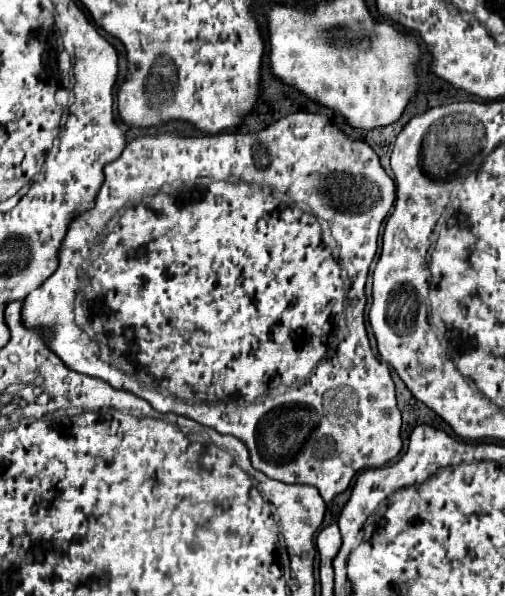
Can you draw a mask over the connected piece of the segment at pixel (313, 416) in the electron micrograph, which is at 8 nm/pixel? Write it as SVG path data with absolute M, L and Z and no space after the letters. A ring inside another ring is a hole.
M292 113L292 115L288 115L288 117L282 117L282 119L280 119L280 121L276 121L276 123L272 123L272 125L270 125L270 127L266 127L266 129L264 129L264 131L260 131L260 133L218 133L218 135L202 135L202 137L180 137L180 135L176 135L176 133L160 133L160 135L144 135L144 137L138 137L138 139L134 139L134 141L132 141L132 143L128 143L128 145L126 145L126 149L124 149L124 151L122 151L122 155L120 155L120 157L118 157L118 159L116 159L116 161L112 161L112 163L108 163L108 165L106 165L106 167L104 167L104 175L106 175L106 179L104 179L104 185L102 185L102 189L100 189L100 193L98 193L98 197L96 197L96 207L94 207L94 209L92 209L92 211L86 211L86 213L84 213L84 215L80 215L80 217L76 217L76 219L74 219L74 221L72 221L72 223L70 223L70 225L72 225L72 227L68 227L68 233L66 233L66 237L64 237L64 243L62 243L62 249L60 249L60 265L58 265L58 269L56 269L56 273L54 273L54 275L52 275L52 277L50 277L50 279L48 279L48 281L44 281L44 283L42 283L42 287L38 287L38 289L36 289L36 291L32 291L32 293L30 293L30 295L28 295L28 299L24 299L24 311L22 311L22 317L24 317L24 323L26 323L26 325L28 325L28 327L40 327L40 329L46 329L46 327L48 327L48 329L52 329L52 331L54 331L54 335L52 335L52 341L50 341L50 345L52 345L52 347L50 347L50 349L52 349L52 351L54 351L54 353L56 353L56 355L58 355L58 357L60 357L60 359L62 359L62 361L64 361L64 363L66 363L66 367L70 367L70 369L72 369L72 371L76 371L76 373L82 373L82 375L88 375L88 377L98 377L98 379L104 379L104 381L108 381L108 383L110 383L110 385L112 385L112 387L114 387L114 389L126 389L126 391L132 391L132 393L134 393L134 395L138 395L138 397L142 397L142 399L146 399L146 401L148 401L148 403L150 403L150 405L152 405L152 407L154 407L154 409L156 409L156 411L160 411L160 413L178 413L178 415L184 415L184 417L190 417L190 419L194 419L194 421L198 421L198 423L202 423L202 425L208 425L208 427L212 427L212 429L216 429L216 431L218 431L218 433L230 433L230 435L234 435L234 437L236 437L236 439L240 439L240 441L242 441L242 443L244 443L244 445L246 445L246 447L248 447L248 451L250 451L250 459L252 459L252 467L254 467L254 469L258 469L258 471L262 471L262 473L264 473L264 475L266 475L266 477L270 477L270 479L278 479L278 481L284 481L284 483L306 483L306 485L312 485L312 487L316 487L316 489L318 489L318 491L320 491L320 495L322 495L322 499L324 499L324 501L332 501L332 499L334 499L334 497L336 497L336 495L338 495L338 493L342 493L342 491L346 491L346 489L348 489L348 485L350 485L350 483L352 483L352 479L354 479L354 477L356 477L356 473L358 473L358 471L362 471L362 469L372 469L372 467L382 467L382 465L386 465L386 463L388 463L388 461L390 461L390 459L394 459L394 457L396 457L396 455L398 455L398 453L400 453L400 449L402 449L402 444L403 444L403 440L402 440L402 438L401 438L401 437L402 437L402 436L401 436L401 425L402 425L402 415L401 415L401 412L400 412L400 409L399 409L399 408L398 408L398 407L396 407L396 395L394 395L394 383L392 383L392 377L390 377L390 371L388 371L388 365L386 365L386 363L382 363L382 361L378 361L378 359L374 359L374 353L372 353L372 347L370 347L370 341L368 341L368 335L367 335L367 331L366 331L366 326L365 326L365 324L364 324L364 323L365 323L365 310L364 310L364 308L365 308L365 305L366 305L366 302L367 302L367 299L366 299L366 296L365 296L365 285L366 285L366 281L367 281L367 277L368 277L368 267L370 267L370 263L372 263L372 259L374 259L374 255L376 255L376 249L378 249L378 243L376 243L376 241L378 241L378 233L380 233L380 225L382 225L382 223L384 223L384 219L386 219L386 215L388 215L388 211L390 211L390 207L392 207L392 205L394 205L394 181L392 181L392 179L390 179L390 177L388 177L388 175L386 175L386 171L384 171L384 169L382 169L382 165L380 165L380 159L378 159L378 155L376 155L376 153L374 153L374 149L372 149L372 147L370 147L370 145L368 145L368 143L366 143L366 141L364 141L364 139L356 139L356 137L350 137L350 135L346 135L346 133L344 133L344 131L342 131L342 129L338 129L338 127L336 127L336 125L332 125L332 123L330 123L330 119L328 119L328 117L324 117L324 115L318 115L318 113ZM228 175L232 175L232 177L238 177L238 179L244 179L244 181L238 181L238 179L230 179L230 181L222 181L222 179L226 179L226 177L228 177ZM96 239L100 239L100 240L99 240L99 242L98 242L98 243L97 243L97 244L95 244L95 246L94 246L94 250L93 250L93 251L94 251L94 252L95 252L95 253L97 253L97 258L96 258L96 261L93 261L93 260L92 260L92 263L91 263L91 265L89 265L89 261L88 261L88 263L86 263L86 264L85 264L85 265L84 265L84 273L85 273L85 278L86 278L86 281L82 281L82 282L90 282L90 287L88 287L88 297L86 297L86 300L85 300L85 298L84 298L84 304L83 304L83 308L84 308L84 311L85 311L85 313L86 313L86 309L87 309L87 308L86 308L86 307L88 307L88 309L90 309L90 313L94 313L94 315L96 315L96 317L100 317L100 319L102 319L102 325L104 325L104 333L106 333L106 335L102 335L102 337L98 337L98 341L100 341L100 345L108 345L108 347L110 347L110 349L112 349L112 355L114 355L114 359L116 359L116 361L118 361L118 363L120 363L120 365L118 365L118 367L112 367L112 365L110 365L110 363L106 363L106 361L102 361L102 359L100 359L100 347L96 347L96 341L90 341L90 339L88 339L88 335L86 335L86 333L84 333L84 329L82 329L82 327L80 327L80 325L79 325L79 324L78 324L78 322L88 322L88 318L80 318L80 317L79 317L79 315L77 315L77 299L76 299L76 297L74 297L74 295L78 295L78 293L80 293L80 279L76 279L76 275L80 275L80 263L84 263L84 259L88 259L88 249L92 249L92 243L96 243ZM180 291L196 291L196 295L180 295ZM340 315L343 315L343 322L336 322L336 319L338 319L338 317L340 317ZM280 383L284 383L284 385L286 385L286 387L296 387L296 385L300 385L300 387L296 387L296 391L286 391L286 393L284 393L284 395L280 395L280 393L272 393L272 399L264 399L264 403L256 403L256 399L258 399L258 397L264 397L264 393L270 393L270 391L268 391L268 389L274 389L274 387L276 387L276 385L280 385Z

